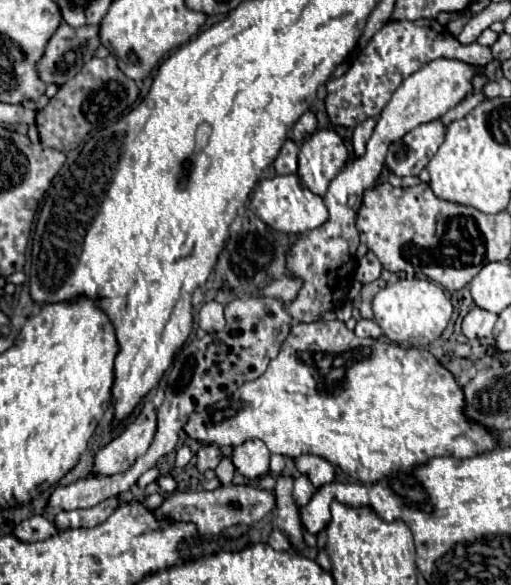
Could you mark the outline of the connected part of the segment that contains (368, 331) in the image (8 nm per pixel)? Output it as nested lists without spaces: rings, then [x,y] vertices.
[[[359,319],[357,327],[355,327],[355,335],[357,337],[373,337],[373,339],[377,339],[377,337],[383,335],[383,331],[381,331],[381,327],[375,321]]]

